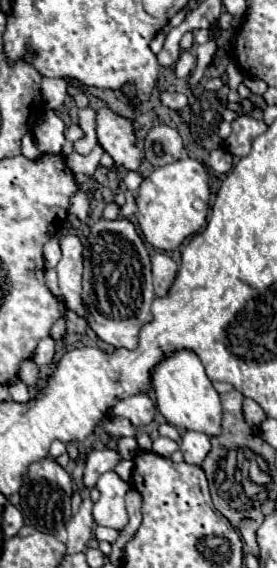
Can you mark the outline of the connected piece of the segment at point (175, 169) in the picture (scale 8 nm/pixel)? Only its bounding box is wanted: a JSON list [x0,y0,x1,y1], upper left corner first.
[135,159,209,251]

